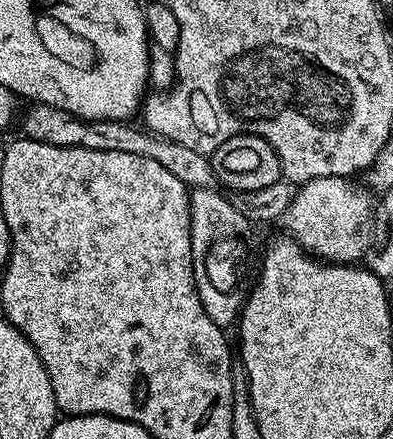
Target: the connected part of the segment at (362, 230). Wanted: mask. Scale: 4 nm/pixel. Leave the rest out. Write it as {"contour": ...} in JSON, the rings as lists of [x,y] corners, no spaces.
{"contour":[[[341,175],[317,177],[296,190],[282,215],[281,225],[288,231],[286,234],[308,255],[328,263],[348,265],[366,256],[377,203],[366,186],[357,187],[353,183],[350,178]]]}

